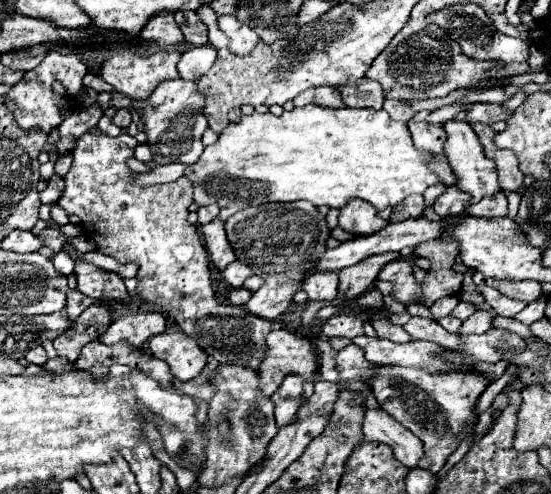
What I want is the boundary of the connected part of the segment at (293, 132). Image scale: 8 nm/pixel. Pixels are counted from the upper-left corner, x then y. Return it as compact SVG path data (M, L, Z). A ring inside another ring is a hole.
M304 106L304 108L294 108L292 112L286 112L282 116L274 116L270 112L266 114L250 114L250 116L240 116L236 122L230 122L218 136L218 140L212 146L204 148L202 158L186 168L186 176L192 180L194 186L194 202L204 206L204 204L212 204L216 202L220 206L220 218L228 220L232 214L236 214L238 210L246 208L246 206L260 206L260 204L268 204L268 202L296 202L296 200L308 200L316 206L330 206L330 208L342 208L348 200L352 198L362 198L366 202L370 202L376 210L384 210L386 206L396 206L400 204L408 194L422 194L428 186L438 184L440 180L426 170L426 156L422 152L418 152L412 144L412 136L408 130L408 124L404 122L394 122L386 110L370 110L370 108L320 108L320 106Z

